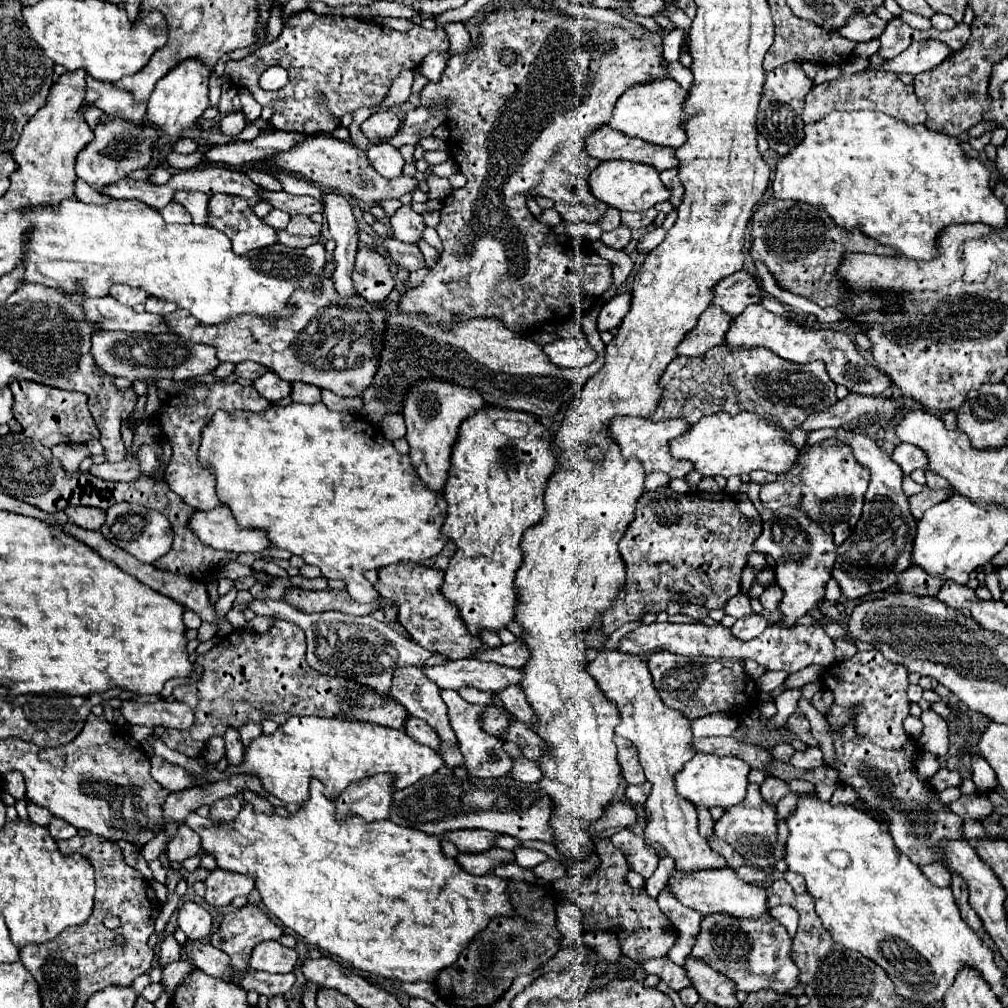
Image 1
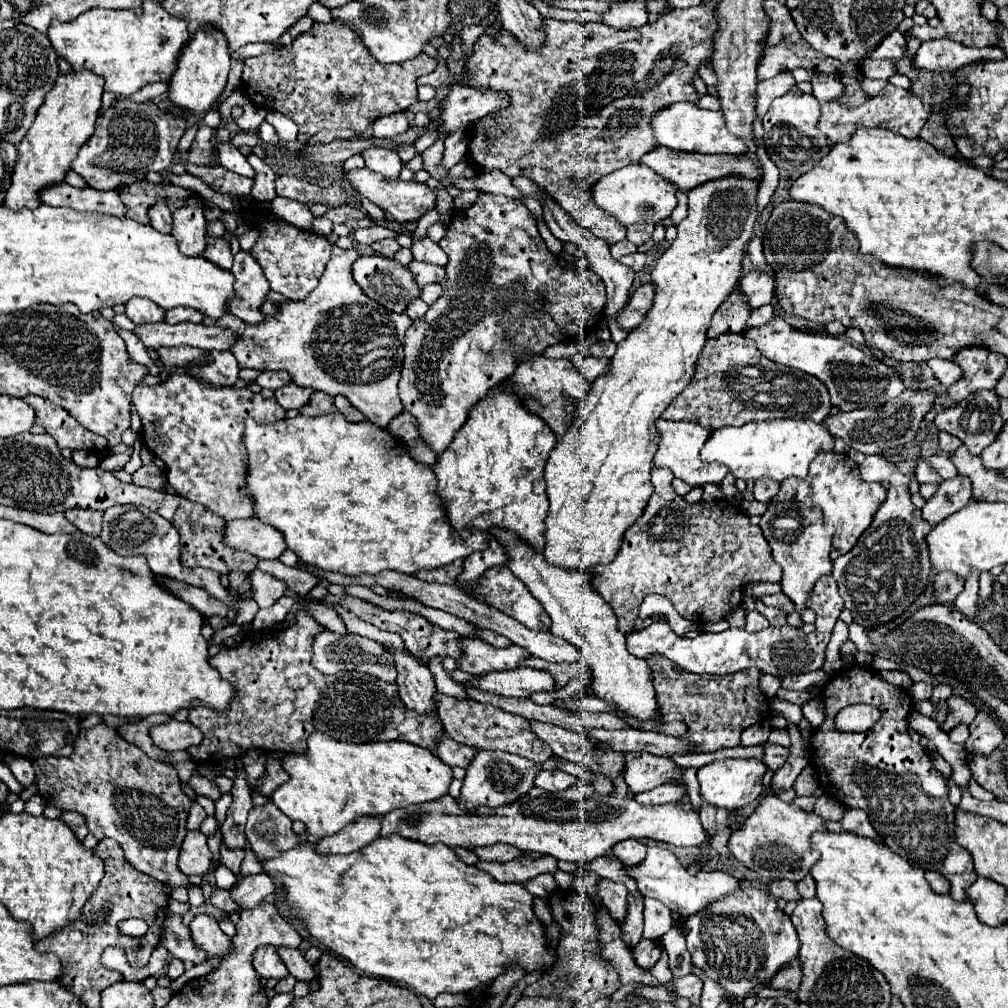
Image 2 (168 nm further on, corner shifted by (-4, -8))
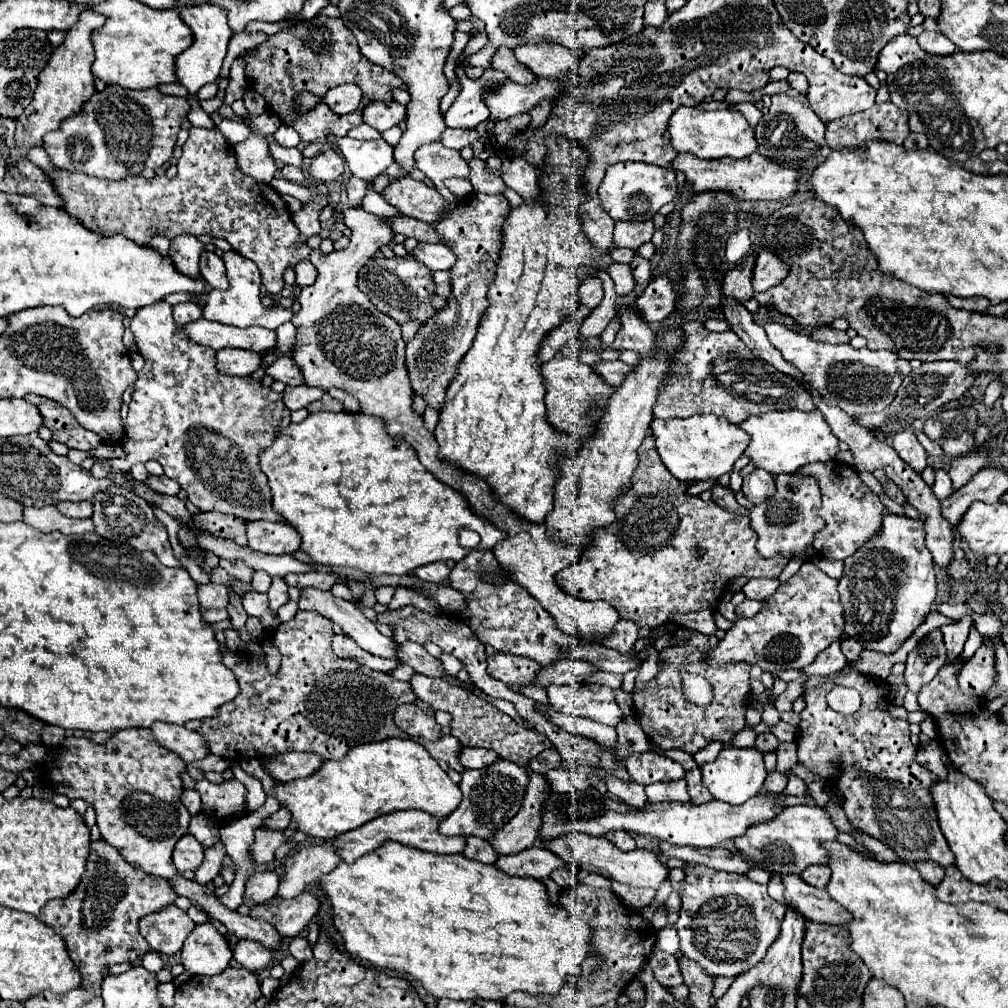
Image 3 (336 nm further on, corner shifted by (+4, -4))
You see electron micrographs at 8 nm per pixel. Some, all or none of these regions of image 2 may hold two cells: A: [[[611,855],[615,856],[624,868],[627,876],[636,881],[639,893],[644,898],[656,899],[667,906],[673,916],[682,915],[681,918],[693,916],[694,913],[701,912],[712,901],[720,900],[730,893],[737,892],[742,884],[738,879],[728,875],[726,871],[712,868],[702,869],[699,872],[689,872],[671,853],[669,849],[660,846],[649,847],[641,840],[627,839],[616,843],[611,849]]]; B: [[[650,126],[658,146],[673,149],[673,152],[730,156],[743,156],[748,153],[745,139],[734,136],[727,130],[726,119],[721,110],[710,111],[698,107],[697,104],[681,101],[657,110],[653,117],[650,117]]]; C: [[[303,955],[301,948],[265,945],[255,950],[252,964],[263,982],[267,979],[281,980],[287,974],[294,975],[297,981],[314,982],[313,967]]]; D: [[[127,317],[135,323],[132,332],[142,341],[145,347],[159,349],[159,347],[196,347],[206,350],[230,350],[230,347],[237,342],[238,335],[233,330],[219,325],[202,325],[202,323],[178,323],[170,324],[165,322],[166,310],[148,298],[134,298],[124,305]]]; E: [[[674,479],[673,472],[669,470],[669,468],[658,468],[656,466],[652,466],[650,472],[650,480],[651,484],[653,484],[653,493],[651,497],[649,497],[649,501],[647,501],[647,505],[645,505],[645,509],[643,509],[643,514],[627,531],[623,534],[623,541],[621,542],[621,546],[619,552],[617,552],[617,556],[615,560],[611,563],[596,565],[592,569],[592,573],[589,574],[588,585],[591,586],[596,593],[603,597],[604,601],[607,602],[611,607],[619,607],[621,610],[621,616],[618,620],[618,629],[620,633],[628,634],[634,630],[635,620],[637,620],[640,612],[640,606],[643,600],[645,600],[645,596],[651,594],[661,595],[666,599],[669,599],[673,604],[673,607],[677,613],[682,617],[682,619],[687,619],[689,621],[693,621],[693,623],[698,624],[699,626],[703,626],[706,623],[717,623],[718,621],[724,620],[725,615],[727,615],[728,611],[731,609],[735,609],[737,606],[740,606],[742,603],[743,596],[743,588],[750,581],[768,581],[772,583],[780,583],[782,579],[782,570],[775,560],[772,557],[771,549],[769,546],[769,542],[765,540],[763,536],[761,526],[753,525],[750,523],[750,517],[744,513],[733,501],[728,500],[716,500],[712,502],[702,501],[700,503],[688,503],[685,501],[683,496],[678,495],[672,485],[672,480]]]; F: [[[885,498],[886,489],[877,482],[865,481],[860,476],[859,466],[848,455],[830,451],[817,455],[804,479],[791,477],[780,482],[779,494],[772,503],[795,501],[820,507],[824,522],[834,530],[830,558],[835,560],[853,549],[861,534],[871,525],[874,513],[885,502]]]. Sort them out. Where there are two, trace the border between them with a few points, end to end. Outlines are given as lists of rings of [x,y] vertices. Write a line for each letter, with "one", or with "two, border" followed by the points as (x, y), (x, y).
A: two, border (648, 848), (639, 863), (630, 867), (628, 865), (624, 866)
B: one
C: two, border (277, 948), (276, 952), (289, 973)
D: two, border (164, 322), (149, 323), (135, 326)
E: one
F: one

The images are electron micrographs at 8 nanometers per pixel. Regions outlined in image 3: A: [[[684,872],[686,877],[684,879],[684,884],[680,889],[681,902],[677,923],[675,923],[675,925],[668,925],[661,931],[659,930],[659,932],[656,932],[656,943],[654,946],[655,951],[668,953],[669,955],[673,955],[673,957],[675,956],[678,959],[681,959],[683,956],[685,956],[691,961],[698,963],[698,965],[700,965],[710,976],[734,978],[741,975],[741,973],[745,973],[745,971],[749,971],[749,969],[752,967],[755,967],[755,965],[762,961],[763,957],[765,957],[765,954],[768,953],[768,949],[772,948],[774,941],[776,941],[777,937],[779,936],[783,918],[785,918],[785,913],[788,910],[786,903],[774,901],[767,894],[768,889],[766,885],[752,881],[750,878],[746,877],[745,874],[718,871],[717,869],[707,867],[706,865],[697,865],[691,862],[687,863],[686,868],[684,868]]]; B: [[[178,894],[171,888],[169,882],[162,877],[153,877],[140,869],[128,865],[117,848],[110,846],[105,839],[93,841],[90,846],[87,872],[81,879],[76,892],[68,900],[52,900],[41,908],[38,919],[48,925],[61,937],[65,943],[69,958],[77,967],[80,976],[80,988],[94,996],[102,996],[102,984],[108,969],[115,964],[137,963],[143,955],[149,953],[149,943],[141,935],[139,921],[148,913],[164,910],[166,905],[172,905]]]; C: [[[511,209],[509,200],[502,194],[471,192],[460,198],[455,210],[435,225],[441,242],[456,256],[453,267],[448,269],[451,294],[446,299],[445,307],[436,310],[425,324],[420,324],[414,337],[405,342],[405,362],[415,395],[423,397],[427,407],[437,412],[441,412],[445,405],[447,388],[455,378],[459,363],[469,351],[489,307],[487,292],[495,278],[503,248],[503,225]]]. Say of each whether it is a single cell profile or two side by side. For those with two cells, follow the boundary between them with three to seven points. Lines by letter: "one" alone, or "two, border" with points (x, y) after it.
A: two, border (674, 925), (679, 940), (679, 949), (684, 955)
B: one
C: one

